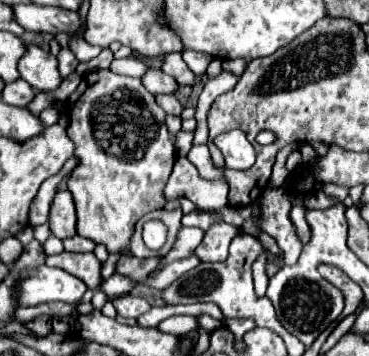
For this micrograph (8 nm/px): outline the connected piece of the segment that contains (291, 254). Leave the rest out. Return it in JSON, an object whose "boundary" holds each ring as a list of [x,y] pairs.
{"boundary":[[[266,189],[261,199],[259,223],[263,231],[272,236],[284,252],[283,266],[297,262],[303,243],[289,218],[292,208],[286,189]]]}

